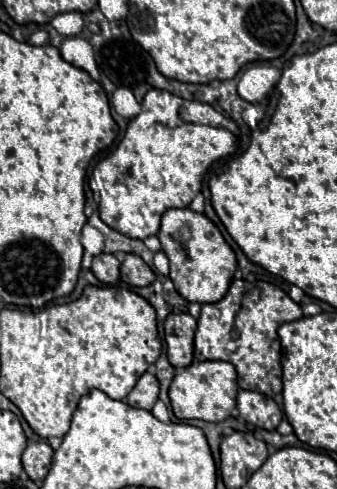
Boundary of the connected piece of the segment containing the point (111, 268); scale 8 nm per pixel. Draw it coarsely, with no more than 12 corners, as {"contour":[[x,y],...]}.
{"contour":[[112,253],[92,261],[92,273],[106,285],[120,281],[120,261]]}

